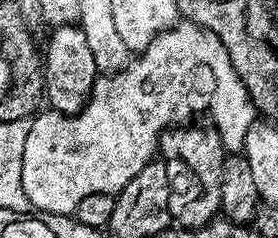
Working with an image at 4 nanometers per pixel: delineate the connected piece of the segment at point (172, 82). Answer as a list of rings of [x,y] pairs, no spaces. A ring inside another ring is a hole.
[[[181,19],[178,20],[177,24],[171,26],[170,29],[165,29],[159,35],[155,35],[155,39],[151,39],[151,43],[147,48],[140,50],[120,73],[98,76],[97,81],[93,85],[91,95],[89,96],[89,102],[82,107],[81,112],[70,115],[67,113],[41,111],[29,121],[27,143],[23,143],[21,182],[23,183],[23,191],[27,195],[30,206],[32,206],[34,210],[40,211],[42,214],[64,213],[66,215],[72,215],[75,211],[75,207],[79,207],[80,201],[87,195],[95,195],[96,193],[111,193],[116,195],[120,193],[123,187],[127,187],[127,183],[131,183],[131,179],[135,179],[135,175],[139,175],[139,171],[143,171],[143,167],[147,167],[149,161],[154,160],[155,154],[159,149],[162,133],[170,127],[181,127],[186,123],[192,122],[194,118],[196,118],[193,116],[195,116],[196,113],[203,112],[204,109],[209,112],[209,117],[213,120],[210,121],[212,128],[216,129],[217,134],[221,136],[221,142],[224,143],[226,150],[244,150],[247,131],[259,117],[259,110],[249,97],[249,88],[239,79],[239,75],[235,71],[235,67],[231,61],[231,55],[227,53],[227,47],[223,47],[219,35],[215,35],[209,29],[205,29],[201,25],[196,25],[194,21]]]

